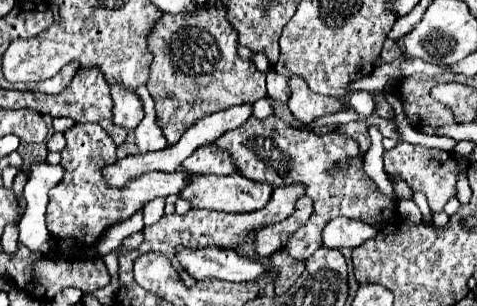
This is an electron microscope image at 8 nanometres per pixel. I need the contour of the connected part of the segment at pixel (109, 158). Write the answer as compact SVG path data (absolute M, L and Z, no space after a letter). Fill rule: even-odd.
M86 123L86 125L74 125L64 135L68 139L60 161L64 177L54 189L50 189L50 203L46 215L50 227L48 231L58 241L72 239L76 241L76 247L92 247L102 237L106 227L132 217L148 201L156 197L168 197L186 187L184 171L174 171L174 173L154 171L128 181L122 189L110 187L102 175L102 169L106 165L116 163L116 145L108 137L108 133L98 123Z

